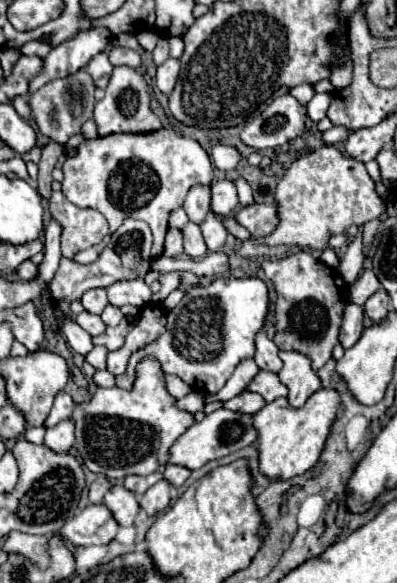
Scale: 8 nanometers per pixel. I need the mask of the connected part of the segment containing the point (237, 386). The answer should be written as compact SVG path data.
M251 358L241 360L241 362L237 364L233 376L229 378L229 382L227 382L221 390L217 390L217 392L203 392L203 402L205 402L205 404L215 402L215 400L227 402L227 400L235 398L237 394L241 394L241 392L249 386L249 382L253 380L253 376L255 376L257 372L259 372L259 368L257 368L257 364L255 364Z

